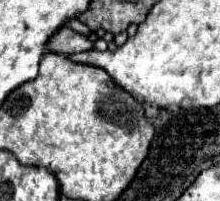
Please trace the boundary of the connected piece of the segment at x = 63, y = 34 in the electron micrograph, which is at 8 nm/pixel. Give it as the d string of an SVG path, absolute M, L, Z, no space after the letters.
M61 28L53 36L53 40L49 40L49 48L51 48L51 52L57 52L57 54L75 54L75 52L93 50L93 42L77 32L73 32L71 28Z

